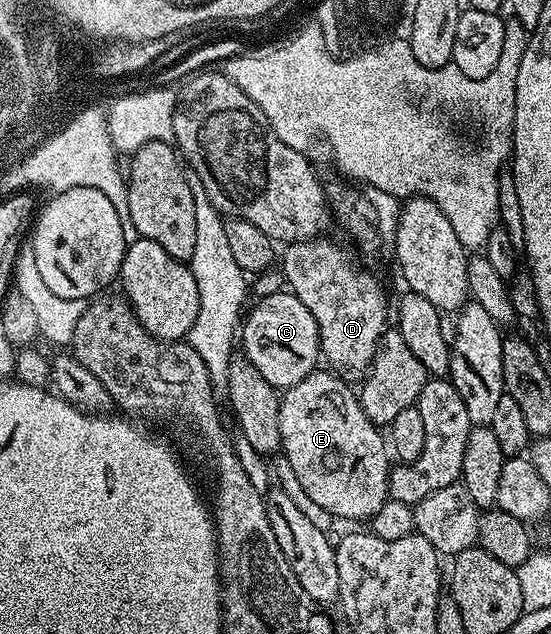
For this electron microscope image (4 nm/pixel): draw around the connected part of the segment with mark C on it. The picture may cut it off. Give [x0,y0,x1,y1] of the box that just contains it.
[242,290,322,390]

